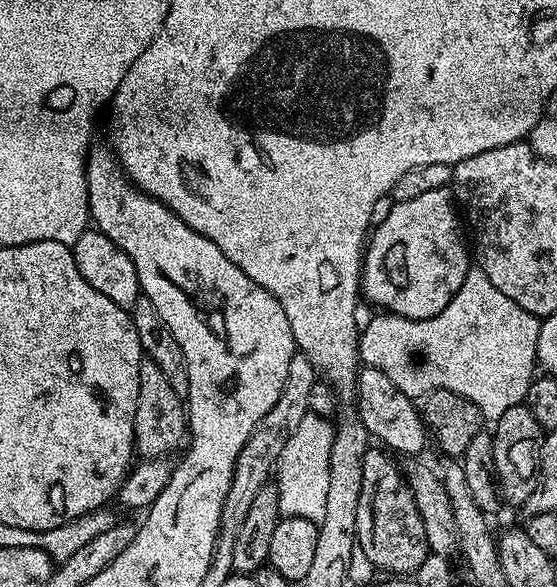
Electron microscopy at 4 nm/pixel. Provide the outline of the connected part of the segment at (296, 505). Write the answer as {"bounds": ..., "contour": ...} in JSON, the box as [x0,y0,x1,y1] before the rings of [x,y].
{"bounds":[276,414,334,522],"contour":[[[308,414],[296,426],[294,436],[288,438],[288,446],[280,450],[276,469],[278,510],[282,516],[299,516],[315,522],[324,518],[324,502],[328,502],[328,478],[330,477],[330,451],[334,433],[327,419]]]}

